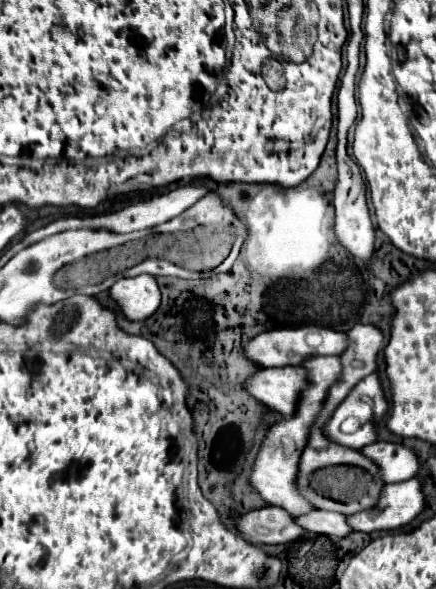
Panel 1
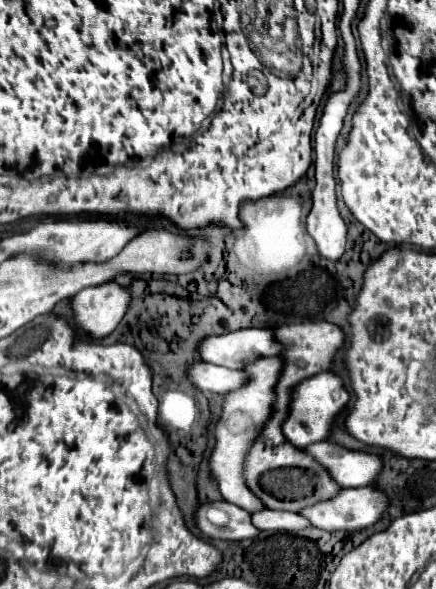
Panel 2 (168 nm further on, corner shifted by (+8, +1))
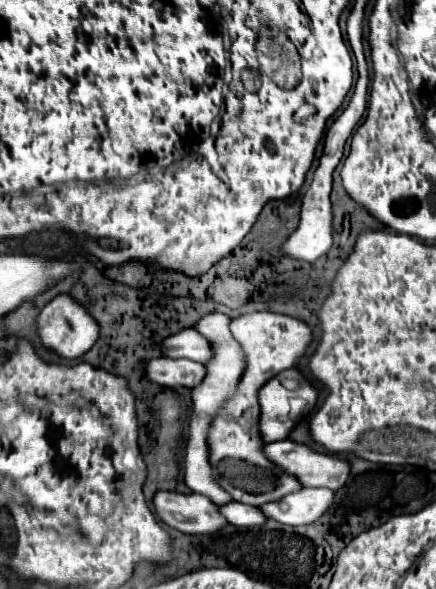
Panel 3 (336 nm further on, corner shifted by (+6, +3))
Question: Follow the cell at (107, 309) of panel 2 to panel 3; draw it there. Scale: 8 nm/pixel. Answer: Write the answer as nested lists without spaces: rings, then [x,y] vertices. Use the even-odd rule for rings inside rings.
[[[59,295],[51,299],[35,317],[35,325],[37,325],[37,335],[39,335],[41,345],[65,359],[81,357],[93,347],[93,343],[99,337],[99,325],[69,295]]]

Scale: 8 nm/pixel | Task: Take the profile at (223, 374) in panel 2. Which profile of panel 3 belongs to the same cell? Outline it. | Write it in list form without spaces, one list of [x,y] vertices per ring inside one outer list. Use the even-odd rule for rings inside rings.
[[[149,359],[143,363],[145,377],[161,387],[195,387],[205,377],[205,367],[189,359]]]

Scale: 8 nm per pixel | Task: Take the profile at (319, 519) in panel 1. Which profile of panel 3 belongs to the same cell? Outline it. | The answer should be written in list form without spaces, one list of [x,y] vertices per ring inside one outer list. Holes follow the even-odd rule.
[[[229,501],[225,505],[219,505],[219,513],[225,517],[225,521],[229,525],[235,525],[235,527],[255,527],[257,523],[267,521],[261,515],[261,511],[257,511],[257,507],[243,505],[237,501]]]

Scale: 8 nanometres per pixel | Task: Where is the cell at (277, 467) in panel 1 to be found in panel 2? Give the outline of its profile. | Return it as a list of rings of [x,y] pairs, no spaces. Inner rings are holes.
[[[263,357],[263,359],[255,361],[255,363],[251,363],[247,373],[251,375],[253,381],[249,381],[247,387],[239,389],[239,393],[229,393],[225,397],[223,415],[221,415],[221,421],[217,423],[217,433],[215,433],[217,443],[215,443],[215,449],[213,449],[211,459],[209,459],[211,477],[215,477],[223,499],[227,499],[229,503],[239,505],[241,509],[247,509],[251,513],[265,509],[265,505],[247,487],[247,483],[243,479],[243,467],[245,467],[243,463],[247,459],[249,449],[253,447],[253,441],[255,441],[259,429],[273,415],[273,409],[275,409],[275,403],[277,403],[275,385],[277,385],[283,369],[285,369],[285,361],[281,357]]]

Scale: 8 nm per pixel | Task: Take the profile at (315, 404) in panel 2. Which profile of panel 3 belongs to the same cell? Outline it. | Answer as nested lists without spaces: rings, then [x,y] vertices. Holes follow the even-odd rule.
[[[285,369],[259,389],[257,401],[259,401],[259,435],[261,439],[265,439],[265,443],[273,443],[287,439],[295,423],[307,417],[307,413],[317,403],[317,391],[297,369]]]

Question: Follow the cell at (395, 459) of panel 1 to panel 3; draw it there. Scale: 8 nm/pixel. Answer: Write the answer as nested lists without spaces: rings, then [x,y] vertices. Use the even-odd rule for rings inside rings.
[[[283,439],[283,441],[275,441],[275,443],[267,443],[263,447],[263,455],[277,465],[283,473],[293,475],[303,487],[325,487],[325,489],[341,489],[345,485],[345,479],[349,477],[349,467],[345,467],[347,461],[337,459],[333,455],[325,455],[325,453],[317,453],[307,445]]]

